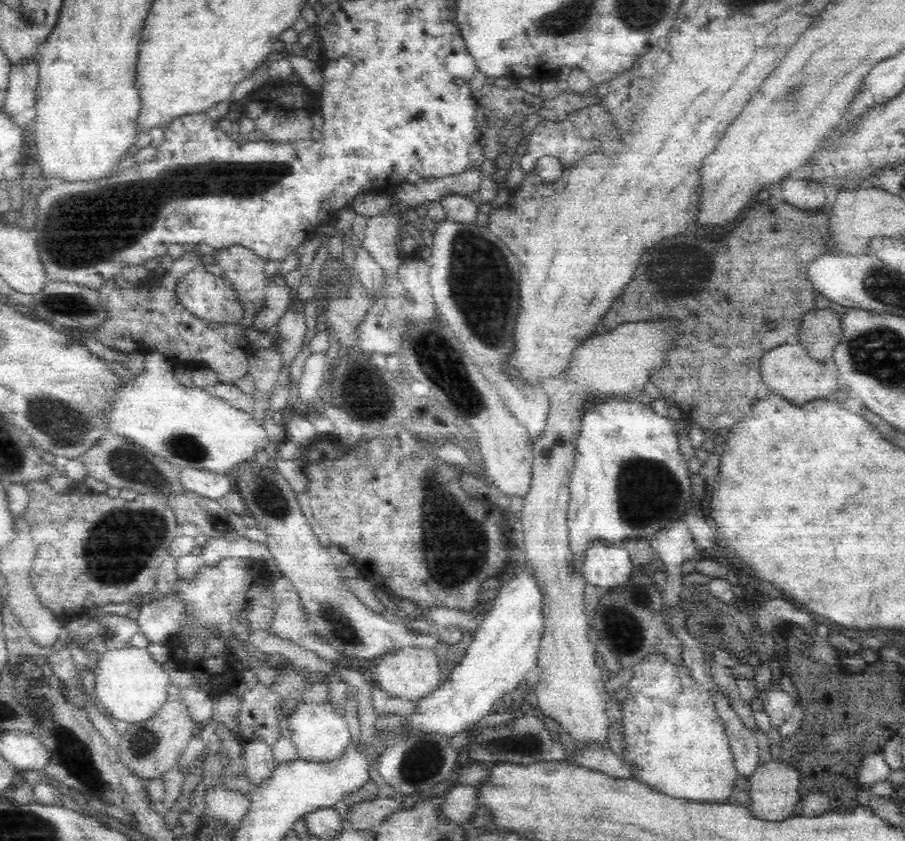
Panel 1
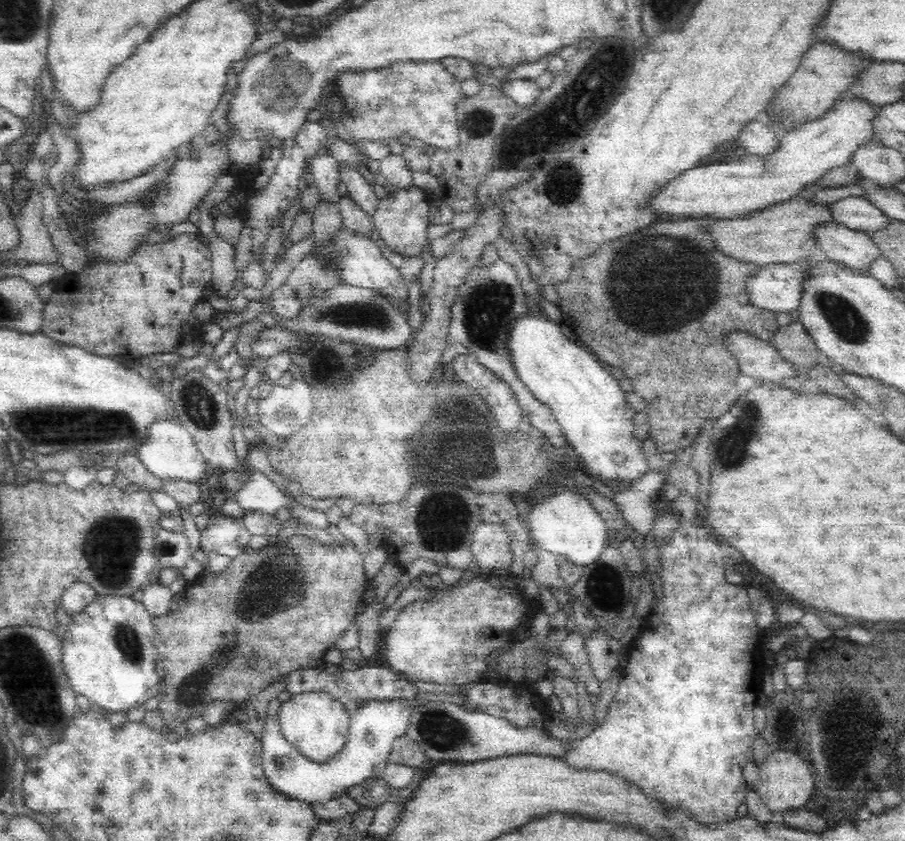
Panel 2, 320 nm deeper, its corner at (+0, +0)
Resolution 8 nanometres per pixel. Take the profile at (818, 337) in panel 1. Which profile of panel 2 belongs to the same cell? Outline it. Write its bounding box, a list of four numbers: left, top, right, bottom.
[770,320,825,370]

